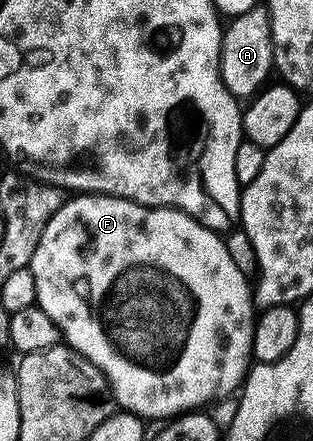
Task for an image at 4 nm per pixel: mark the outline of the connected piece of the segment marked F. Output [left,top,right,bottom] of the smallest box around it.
[30,193,254,421]

